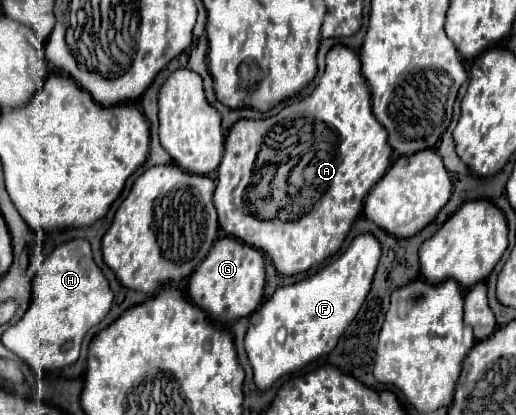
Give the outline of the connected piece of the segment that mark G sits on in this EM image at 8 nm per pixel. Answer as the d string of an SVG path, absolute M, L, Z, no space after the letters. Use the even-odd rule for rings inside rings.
M223 236L215 242L215 248L207 254L207 260L189 278L189 298L203 308L209 318L219 322L231 322L249 316L263 300L265 286L265 256L259 248L245 244L237 238Z

